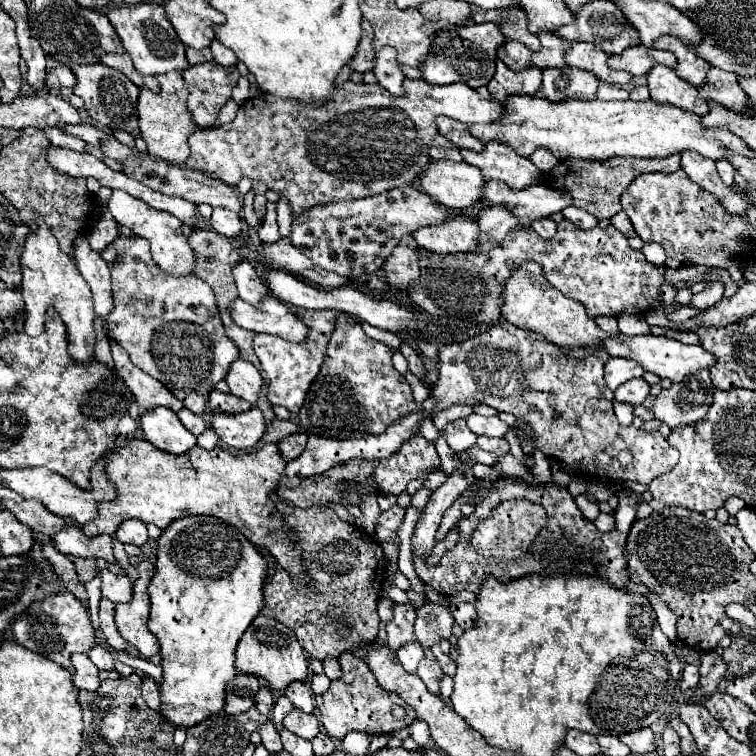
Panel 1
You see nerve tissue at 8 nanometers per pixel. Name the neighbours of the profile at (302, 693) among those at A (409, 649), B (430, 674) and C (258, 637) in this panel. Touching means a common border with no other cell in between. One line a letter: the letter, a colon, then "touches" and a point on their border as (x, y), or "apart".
A: apart
B: apart
C: touches (294, 681)

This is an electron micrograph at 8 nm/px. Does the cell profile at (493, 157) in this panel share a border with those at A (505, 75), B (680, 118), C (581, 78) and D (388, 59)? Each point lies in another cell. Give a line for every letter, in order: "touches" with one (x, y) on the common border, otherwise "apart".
A: apart
B: touches (509, 146)
C: apart
D: apart

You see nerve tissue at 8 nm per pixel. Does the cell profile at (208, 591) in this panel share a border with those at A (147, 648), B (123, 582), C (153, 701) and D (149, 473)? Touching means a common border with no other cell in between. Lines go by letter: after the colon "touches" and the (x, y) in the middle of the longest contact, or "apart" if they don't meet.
A: touches (149, 610)
B: apart
C: touches (159, 697)
D: touches (217, 519)

